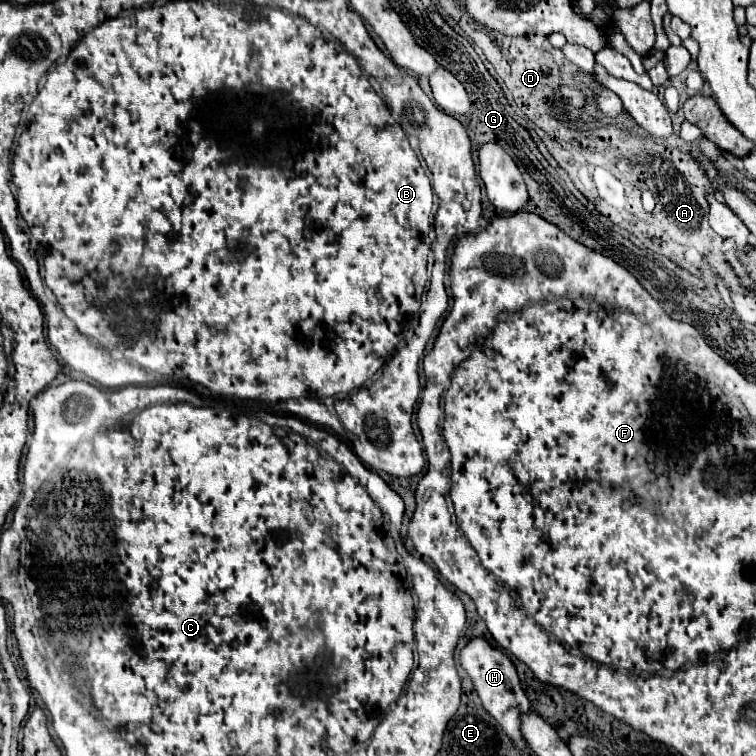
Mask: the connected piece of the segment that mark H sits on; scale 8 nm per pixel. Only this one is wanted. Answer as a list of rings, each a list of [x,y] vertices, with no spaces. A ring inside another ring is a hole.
[[[476,637],[462,649],[460,663],[466,669],[468,677],[472,679],[474,689],[482,701],[482,707],[498,721],[498,725],[504,729],[504,733],[512,739],[514,747],[520,753],[526,753],[528,743],[520,731],[520,719],[530,713],[530,701],[520,685],[520,679],[516,675],[516,667],[512,665],[512,661],[502,651],[494,649],[486,639]]]

